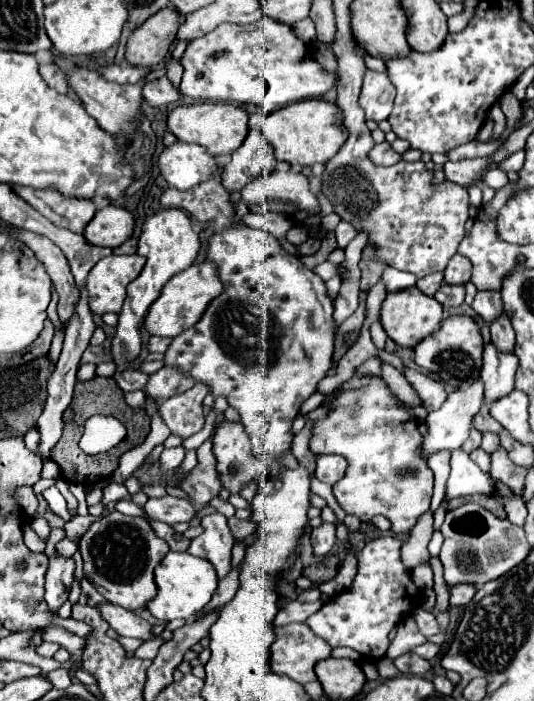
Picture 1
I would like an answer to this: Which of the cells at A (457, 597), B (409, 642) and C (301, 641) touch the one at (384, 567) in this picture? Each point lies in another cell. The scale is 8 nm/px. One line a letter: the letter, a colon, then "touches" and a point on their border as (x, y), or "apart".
A: apart
B: touches (402, 619)
C: touches (316, 635)

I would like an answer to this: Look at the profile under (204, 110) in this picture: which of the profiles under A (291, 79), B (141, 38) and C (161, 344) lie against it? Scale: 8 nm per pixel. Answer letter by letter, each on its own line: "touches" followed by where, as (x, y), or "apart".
A: touches (217, 101)
B: apart
C: apart

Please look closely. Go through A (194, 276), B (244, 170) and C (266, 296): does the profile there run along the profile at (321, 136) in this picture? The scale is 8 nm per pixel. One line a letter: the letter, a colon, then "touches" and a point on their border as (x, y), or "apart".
A: apart
B: touches (267, 142)
C: apart

